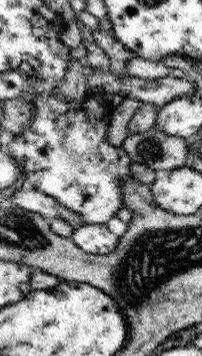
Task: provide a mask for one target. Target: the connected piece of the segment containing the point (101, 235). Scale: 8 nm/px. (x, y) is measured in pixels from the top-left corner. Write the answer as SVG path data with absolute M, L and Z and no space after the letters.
M105 224L85 225L75 229L70 239L81 250L97 255L107 255L115 250L119 237L109 231Z

